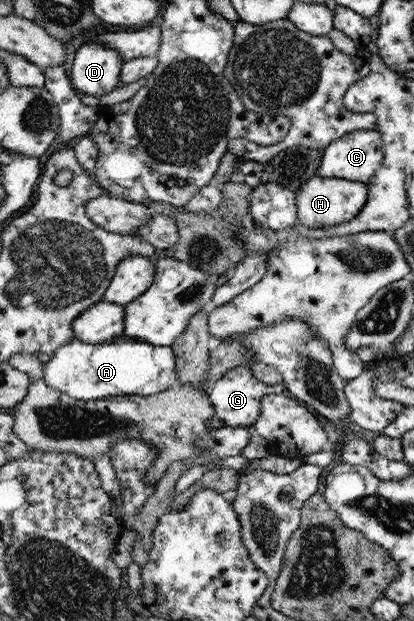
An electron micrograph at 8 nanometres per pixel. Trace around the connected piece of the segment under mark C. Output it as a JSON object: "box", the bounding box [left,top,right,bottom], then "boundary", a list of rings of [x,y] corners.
{"box":[317,129,383,183],"boundary":[[[378,129],[355,130],[324,148],[317,170],[321,177],[345,178],[367,183],[383,164],[383,134]]]}

